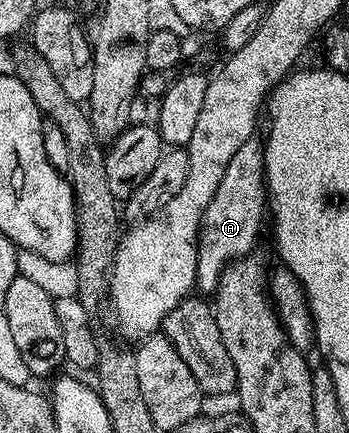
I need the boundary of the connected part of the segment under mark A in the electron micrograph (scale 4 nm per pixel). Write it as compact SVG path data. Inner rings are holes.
M252 138L232 154L232 162L228 162L228 170L224 170L224 178L220 178L220 186L216 186L216 194L212 194L212 202L208 202L202 215L202 228L198 231L197 287L203 288L203 293L213 293L227 267L255 251L262 215L265 217L267 212L264 144L261 139Z

